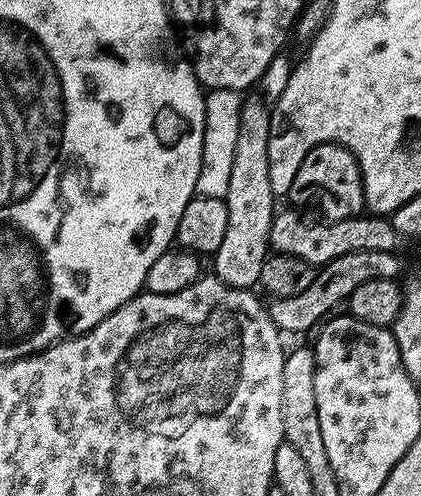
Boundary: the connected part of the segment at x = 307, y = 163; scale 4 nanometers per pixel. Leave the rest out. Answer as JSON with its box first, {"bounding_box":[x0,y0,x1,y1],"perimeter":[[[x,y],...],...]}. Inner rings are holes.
{"bounding_box":[287,141,366,221],"perimeter":[[[328,141],[317,145],[299,163],[295,171],[295,180],[287,194],[288,200],[297,207],[301,205],[314,205],[322,218],[331,221],[342,221],[348,217],[356,217],[366,208],[365,188],[361,182],[361,168],[351,150],[344,149],[342,145]]]}

